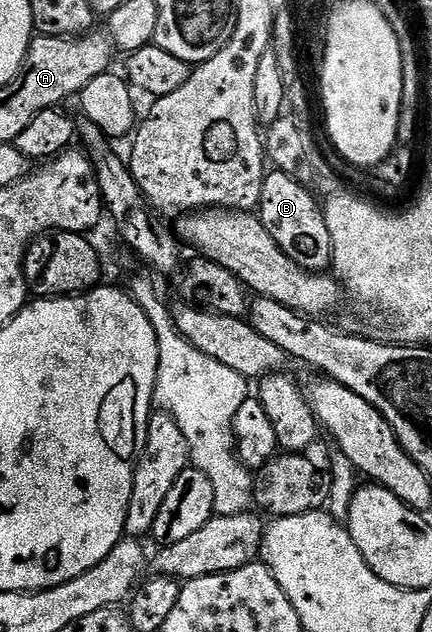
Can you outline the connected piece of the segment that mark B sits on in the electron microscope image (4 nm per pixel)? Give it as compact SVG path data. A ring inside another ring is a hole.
M273 168L263 180L259 217L263 228L271 232L271 240L295 260L305 270L325 272L333 265L333 249L331 248L331 232L327 232L327 220L322 203L317 202L310 187L304 182L295 181L290 174Z

